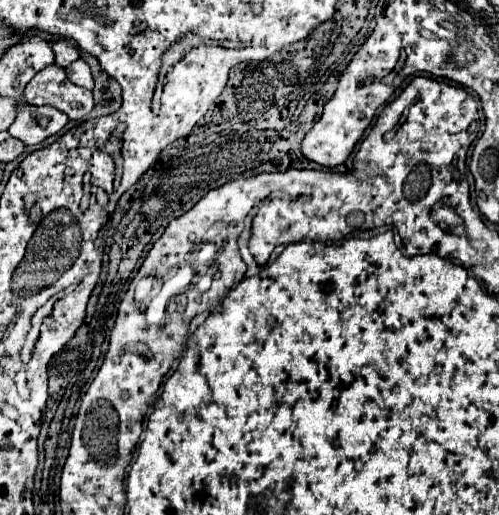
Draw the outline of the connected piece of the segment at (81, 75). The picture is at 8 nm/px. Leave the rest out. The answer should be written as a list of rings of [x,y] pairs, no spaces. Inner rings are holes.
[[[84,59],[74,61],[70,67],[65,68],[65,72],[68,79],[74,85],[82,85],[86,89],[92,89],[94,87],[94,79],[90,75],[90,67],[88,67],[88,63]]]

